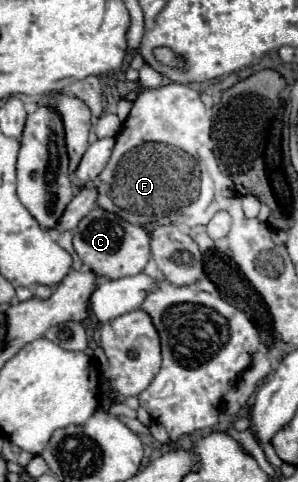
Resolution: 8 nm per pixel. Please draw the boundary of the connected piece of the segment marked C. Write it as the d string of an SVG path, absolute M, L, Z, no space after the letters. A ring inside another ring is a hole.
M96 206L88 216L80 220L74 234L74 250L96 276L118 280L136 276L144 270L146 262L150 260L150 236L142 226L130 224L124 218Z

